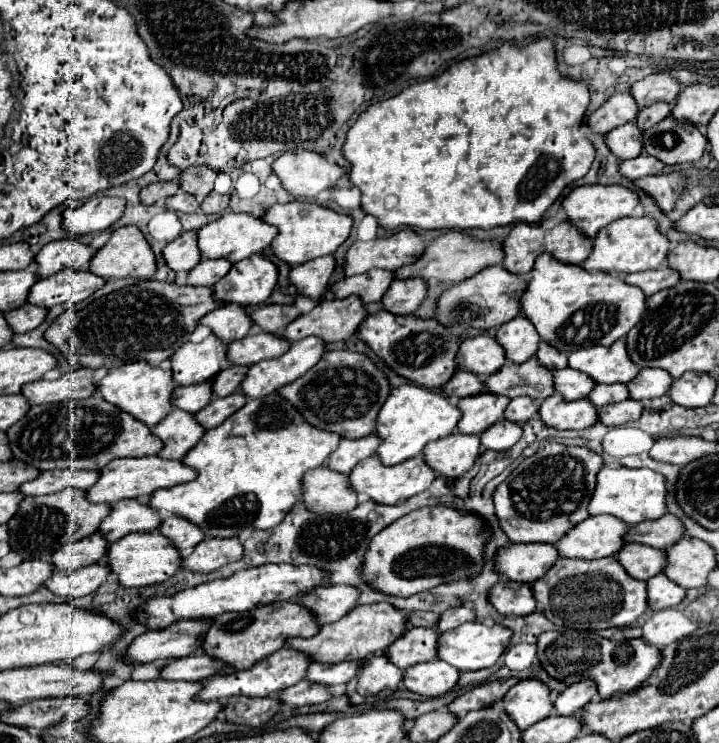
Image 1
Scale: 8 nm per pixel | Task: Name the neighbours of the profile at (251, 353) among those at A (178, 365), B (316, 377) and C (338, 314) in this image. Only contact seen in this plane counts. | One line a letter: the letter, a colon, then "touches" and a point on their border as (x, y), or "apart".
A: touches (225, 355)
B: apart
C: touches (284, 339)

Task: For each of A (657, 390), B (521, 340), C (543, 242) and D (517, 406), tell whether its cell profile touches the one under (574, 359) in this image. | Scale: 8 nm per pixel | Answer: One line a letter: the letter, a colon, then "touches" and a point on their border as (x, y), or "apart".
A: touches (634, 377)
B: apart
C: apart
D: apart

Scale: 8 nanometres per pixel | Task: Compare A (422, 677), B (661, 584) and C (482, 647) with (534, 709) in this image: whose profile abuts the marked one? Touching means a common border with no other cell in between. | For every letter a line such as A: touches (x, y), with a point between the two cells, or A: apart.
A: apart
B: apart
C: apart

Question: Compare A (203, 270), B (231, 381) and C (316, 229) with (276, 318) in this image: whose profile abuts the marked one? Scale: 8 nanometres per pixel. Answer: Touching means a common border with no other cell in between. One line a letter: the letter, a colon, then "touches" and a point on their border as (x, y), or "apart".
A: apart
B: apart
C: apart

